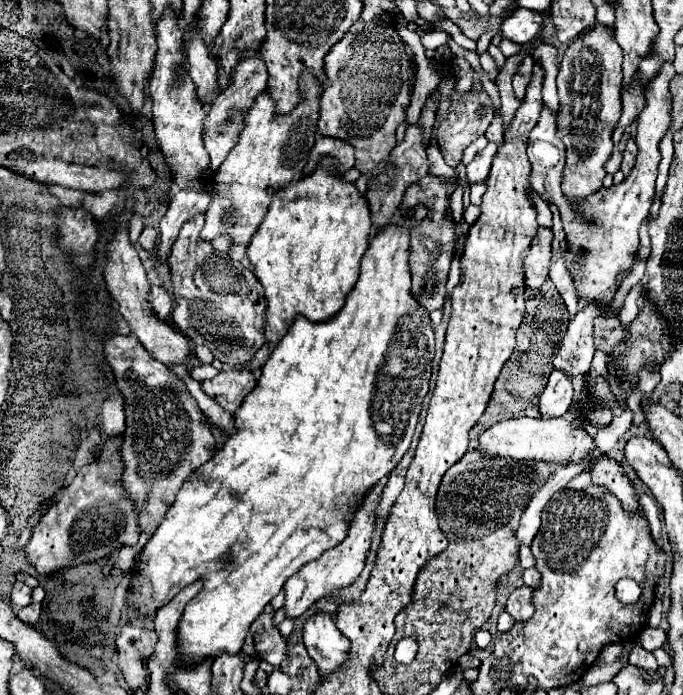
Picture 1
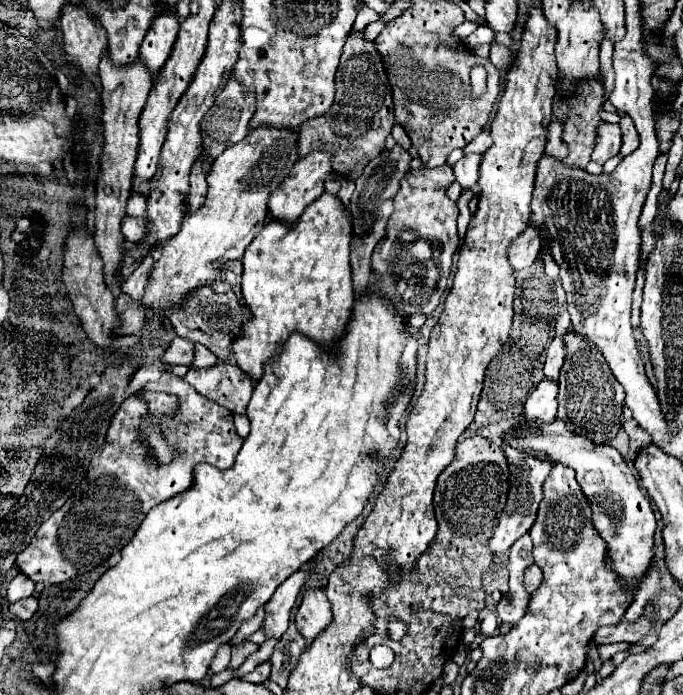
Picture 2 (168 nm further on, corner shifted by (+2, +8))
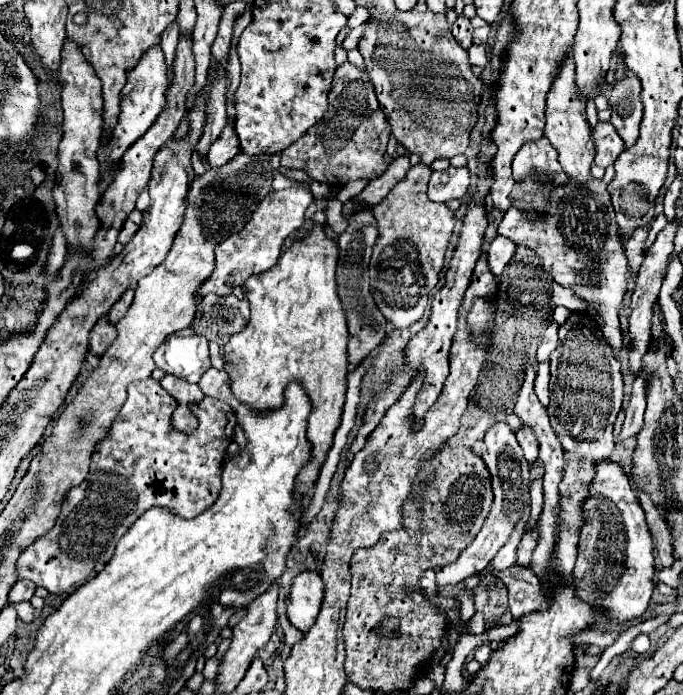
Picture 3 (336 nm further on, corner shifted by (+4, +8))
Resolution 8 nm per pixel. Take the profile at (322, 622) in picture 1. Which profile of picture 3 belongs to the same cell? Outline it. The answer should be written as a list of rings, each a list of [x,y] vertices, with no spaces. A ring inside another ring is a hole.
[[[304,571],[294,577],[290,585],[290,595],[286,599],[286,613],[294,627],[306,633],[320,611],[324,599],[324,583],[316,571]]]

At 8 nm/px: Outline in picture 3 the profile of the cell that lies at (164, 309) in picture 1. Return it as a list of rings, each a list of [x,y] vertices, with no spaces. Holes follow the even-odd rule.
[[[100,319],[100,323],[96,323],[90,331],[90,353],[104,355],[114,339],[116,339],[116,327],[108,325],[106,319]]]

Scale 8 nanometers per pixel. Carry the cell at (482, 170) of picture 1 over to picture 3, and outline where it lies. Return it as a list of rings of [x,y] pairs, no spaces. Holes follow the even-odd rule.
[[[446,167],[434,171],[428,181],[428,199],[434,203],[448,203],[450,199],[462,199],[468,193],[470,171],[468,167]]]

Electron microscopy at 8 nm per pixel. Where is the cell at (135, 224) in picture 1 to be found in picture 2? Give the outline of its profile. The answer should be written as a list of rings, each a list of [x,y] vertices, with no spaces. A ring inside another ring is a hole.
[[[134,193],[128,203],[128,215],[132,217],[144,217],[146,215],[146,195]]]

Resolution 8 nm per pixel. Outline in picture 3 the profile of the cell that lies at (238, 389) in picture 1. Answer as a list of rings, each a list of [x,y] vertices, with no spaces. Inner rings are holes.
[[[164,375],[164,379],[160,381],[160,385],[176,399],[176,403],[180,405],[188,405],[188,403],[196,403],[204,397],[204,393],[200,391],[198,385],[190,385],[184,383],[182,379],[176,379],[174,375]]]

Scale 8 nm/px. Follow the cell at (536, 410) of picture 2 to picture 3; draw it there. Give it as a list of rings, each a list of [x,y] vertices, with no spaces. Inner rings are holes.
[[[524,427],[522,431],[516,433],[516,439],[524,451],[524,459],[528,461],[528,465],[532,465],[538,457],[538,443],[536,443],[536,437],[534,433],[530,431],[530,427]]]

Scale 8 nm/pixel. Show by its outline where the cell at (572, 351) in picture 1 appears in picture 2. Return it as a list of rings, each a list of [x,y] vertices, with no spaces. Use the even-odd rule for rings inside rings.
[[[564,335],[554,337],[554,341],[548,347],[546,353],[546,363],[544,363],[544,375],[558,379],[560,369],[564,365],[564,357],[566,357],[566,343],[564,343]]]

